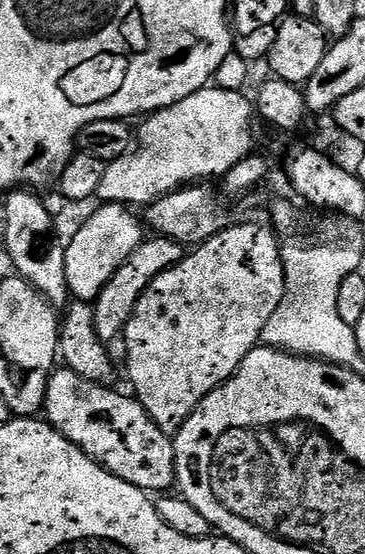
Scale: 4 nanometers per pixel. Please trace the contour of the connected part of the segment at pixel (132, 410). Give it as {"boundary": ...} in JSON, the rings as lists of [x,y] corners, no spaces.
{"boundary":[[[56,367],[49,378],[49,386],[45,394],[43,412],[48,424],[65,438],[69,438],[81,451],[89,454],[102,468],[109,470],[117,478],[143,489],[148,494],[163,494],[167,488],[176,483],[175,478],[175,445],[172,437],[166,436],[153,422],[153,418],[143,409],[134,395],[114,392],[114,387],[89,382],[89,378],[81,378],[71,368]]]}

